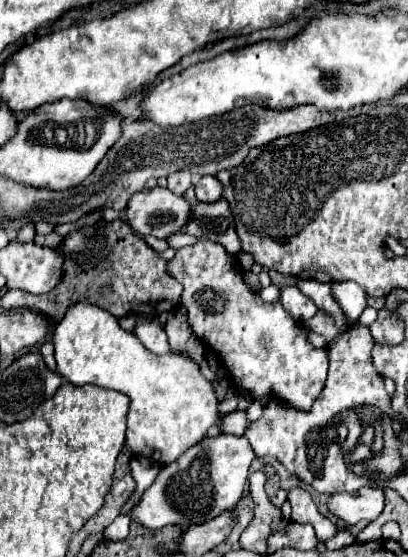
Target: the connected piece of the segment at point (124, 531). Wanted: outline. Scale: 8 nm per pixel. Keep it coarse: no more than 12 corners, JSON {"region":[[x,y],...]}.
{"region":[[131,510],[119,515],[104,530],[106,540],[122,540],[129,534]]}

